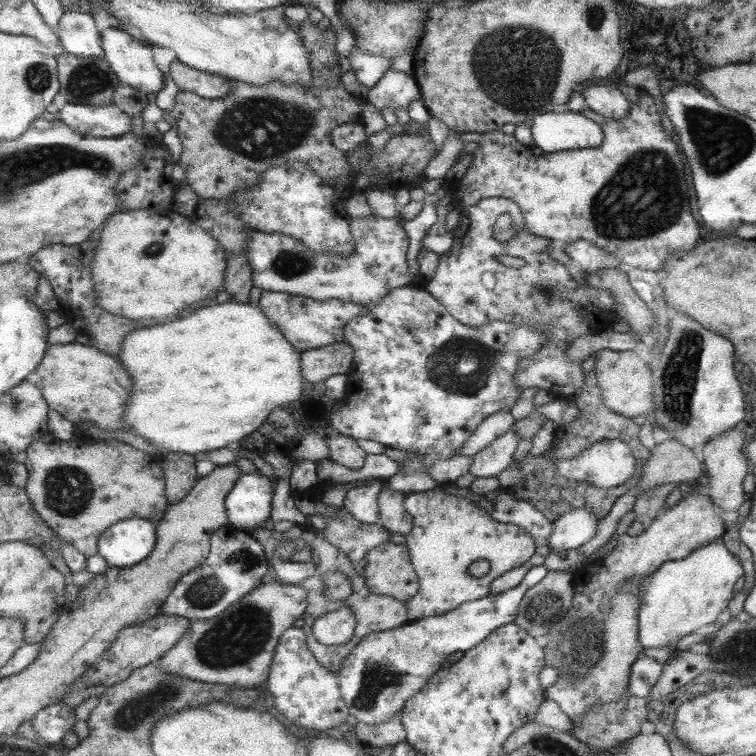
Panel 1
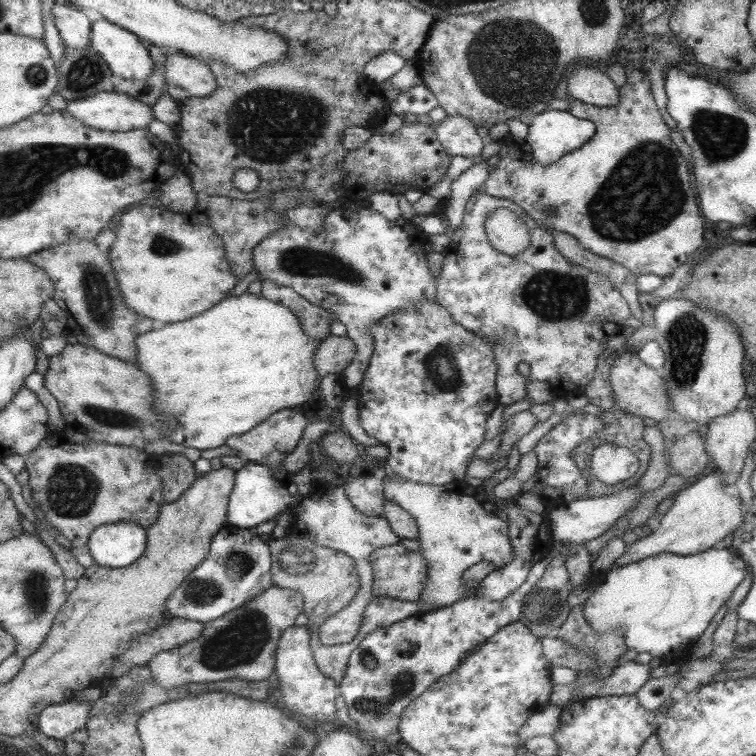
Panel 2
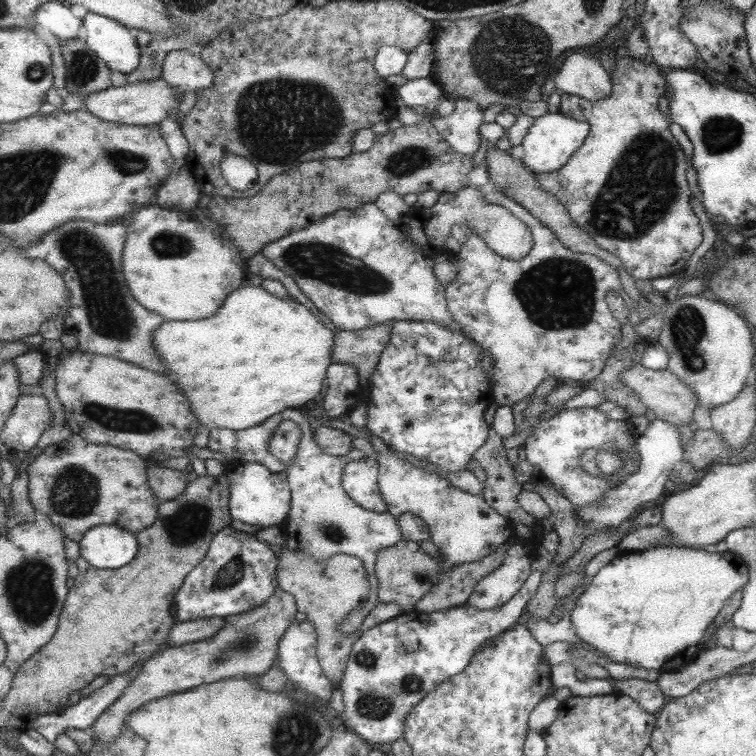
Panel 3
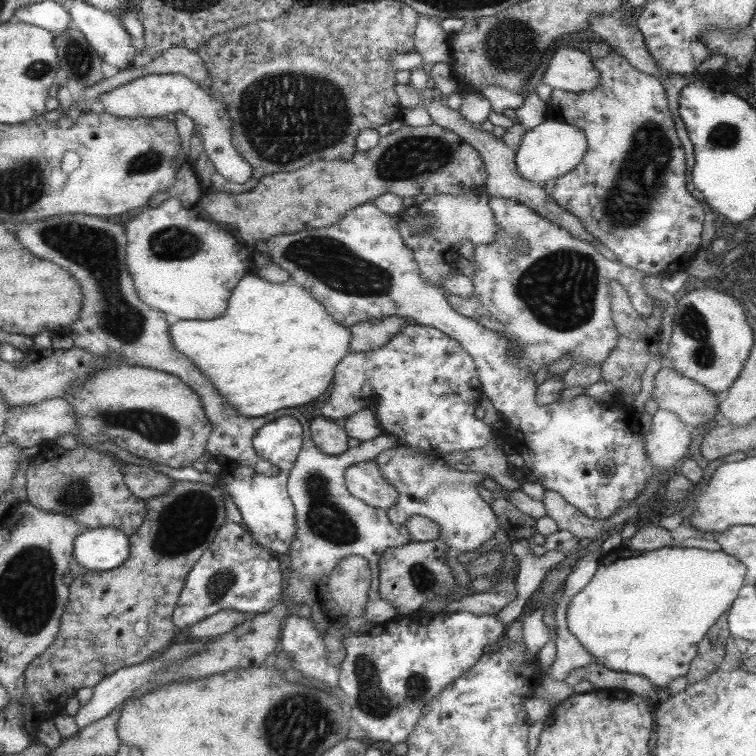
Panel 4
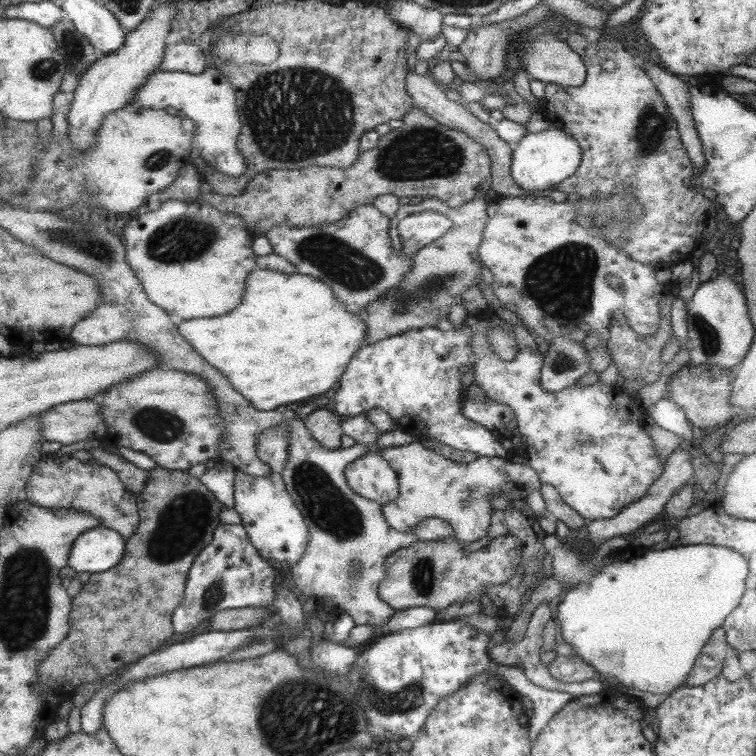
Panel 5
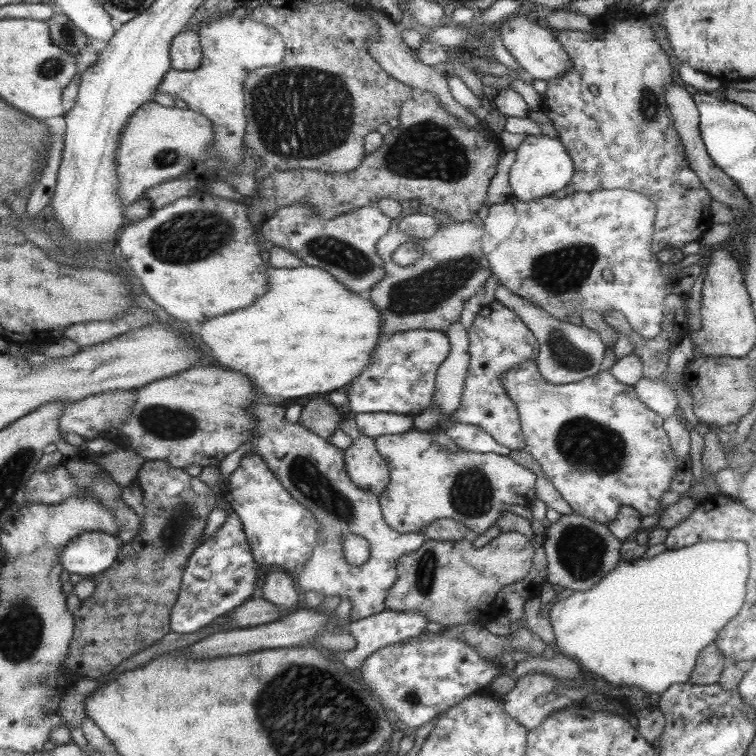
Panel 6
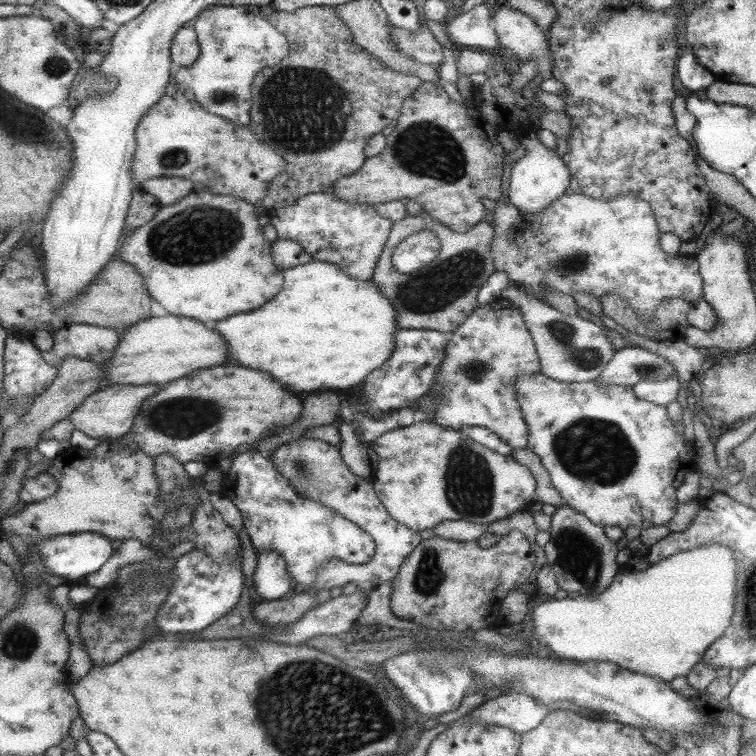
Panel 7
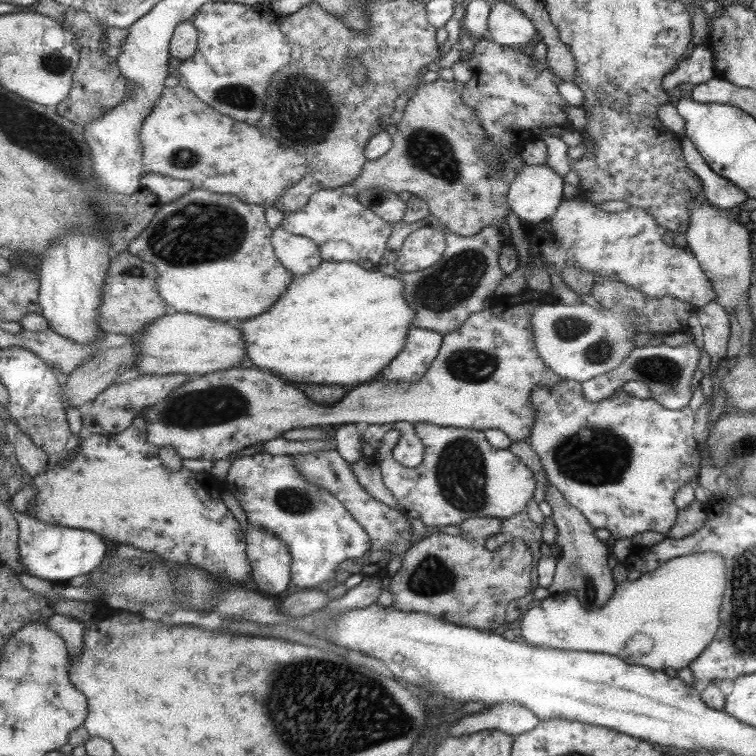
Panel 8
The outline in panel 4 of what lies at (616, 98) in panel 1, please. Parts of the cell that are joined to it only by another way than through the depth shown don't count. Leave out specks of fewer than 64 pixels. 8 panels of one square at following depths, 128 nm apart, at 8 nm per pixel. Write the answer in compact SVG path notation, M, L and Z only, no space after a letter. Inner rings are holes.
M559 45L555 47L555 50L553 49L551 58L547 61L547 68L542 74L541 83L559 91L591 92L599 84L599 73L593 68L587 53L579 51L579 49Z

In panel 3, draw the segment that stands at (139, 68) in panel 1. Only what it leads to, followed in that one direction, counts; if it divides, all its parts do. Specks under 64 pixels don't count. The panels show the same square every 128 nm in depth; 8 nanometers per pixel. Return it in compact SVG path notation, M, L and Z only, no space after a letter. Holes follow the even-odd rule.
M90 11L85 12L80 26L84 43L107 68L126 75L138 66L141 50L129 27Z

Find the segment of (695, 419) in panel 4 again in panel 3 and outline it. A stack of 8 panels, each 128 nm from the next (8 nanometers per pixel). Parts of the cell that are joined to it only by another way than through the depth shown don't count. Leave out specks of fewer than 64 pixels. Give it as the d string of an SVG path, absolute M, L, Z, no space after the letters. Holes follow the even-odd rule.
M635 365L631 369L621 371L620 380L625 383L638 397L638 399L652 410L658 419L670 422L676 426L692 423L693 410L698 405L698 396L692 391L692 388L679 380L678 376L664 370L648 370L643 366Z

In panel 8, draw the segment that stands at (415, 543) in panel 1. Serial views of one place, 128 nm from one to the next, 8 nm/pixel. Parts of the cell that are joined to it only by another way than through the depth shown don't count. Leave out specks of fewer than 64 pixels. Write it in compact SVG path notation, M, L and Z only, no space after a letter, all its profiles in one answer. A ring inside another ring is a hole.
M415 422L414 432L422 442L424 451L421 462L413 468L400 465L391 457L391 446L394 433L382 436L377 451L378 467L385 488L392 492L398 505L406 512L406 516L418 518L424 526L459 525L473 517L497 517L506 519L524 512L526 504L532 499L535 488L535 476L527 465L523 464L509 448L495 448L484 437L482 431L466 428L443 427L425 422Z

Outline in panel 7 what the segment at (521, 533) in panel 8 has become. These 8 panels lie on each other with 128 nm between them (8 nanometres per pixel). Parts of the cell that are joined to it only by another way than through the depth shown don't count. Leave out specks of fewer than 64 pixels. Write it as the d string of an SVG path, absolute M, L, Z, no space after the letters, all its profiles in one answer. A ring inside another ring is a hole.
M521 510L507 516L506 519L494 520L486 524L484 533L475 540L481 549L488 548L512 530L518 530L523 533L527 543L530 544L532 551L535 553L535 563L533 572L526 579L526 585L524 585L526 589L521 591L510 590L501 601L499 608L502 612L502 622L508 625L522 622L525 613L528 612L527 602L530 599L530 595L536 592L534 586L537 574L541 570L541 566L546 563L544 547L535 544L535 534L537 534L538 528L531 514L526 510Z

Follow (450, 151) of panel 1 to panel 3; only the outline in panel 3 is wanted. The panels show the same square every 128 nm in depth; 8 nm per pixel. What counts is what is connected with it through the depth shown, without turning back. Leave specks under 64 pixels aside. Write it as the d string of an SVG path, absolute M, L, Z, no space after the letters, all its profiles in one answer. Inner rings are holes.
M459 100L455 102L451 114L445 117L430 115L429 122L435 130L438 130L451 149L472 156L480 144L477 131L482 124L482 112L477 103Z

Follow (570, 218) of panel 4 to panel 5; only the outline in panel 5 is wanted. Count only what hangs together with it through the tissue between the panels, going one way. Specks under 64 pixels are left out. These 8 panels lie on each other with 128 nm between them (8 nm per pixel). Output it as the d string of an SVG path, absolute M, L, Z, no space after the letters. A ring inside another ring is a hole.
M406 70L406 82L405 88L407 94L411 97L412 106L419 108L421 112L427 113L427 116L431 117L431 120L435 120L437 124L445 126L445 128L455 129L459 132L464 132L467 136L475 139L477 144L482 144L483 148L486 148L487 156L491 160L492 168L492 183L491 190L495 190L496 194L500 194L501 197L514 197L514 196L540 196L541 191L537 190L523 190L519 188L510 175L510 164L512 159L512 153L509 149L506 141L501 140L498 134L494 132L494 128L489 124L480 122L475 116L471 115L466 107L462 107L459 103L453 103L451 100L447 100L445 92L443 92L443 86L441 83L434 80L429 74L416 73Z

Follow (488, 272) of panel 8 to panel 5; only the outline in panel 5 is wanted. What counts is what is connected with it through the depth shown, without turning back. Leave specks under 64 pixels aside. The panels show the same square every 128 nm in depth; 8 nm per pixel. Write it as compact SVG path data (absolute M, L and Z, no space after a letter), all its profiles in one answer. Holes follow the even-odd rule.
M476 196L470 202L457 208L449 208L436 198L425 198L417 204L401 205L391 219L387 230L390 247L394 252L402 250L397 224L405 216L421 211L438 212L450 221L451 227L437 240L412 254L412 266L402 276L397 287L389 289L374 301L366 304L362 317L368 328L365 344L371 344L405 331L442 327L446 316L449 316L450 307L454 304L462 305L463 300L460 296L463 292L466 292L470 286L477 287L482 280L483 266L478 257L478 247L481 245L483 228L487 223L486 202L483 196Z

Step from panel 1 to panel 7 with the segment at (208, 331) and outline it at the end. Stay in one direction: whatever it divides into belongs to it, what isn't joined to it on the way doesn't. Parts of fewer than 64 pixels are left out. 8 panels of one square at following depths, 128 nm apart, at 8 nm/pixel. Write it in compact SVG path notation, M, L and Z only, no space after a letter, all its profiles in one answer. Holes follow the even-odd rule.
M315 260L283 269L283 274L282 290L270 302L213 323L228 344L230 363L271 372L291 388L286 391L302 396L315 388L355 386L390 359L398 316L372 279L355 280L339 265Z

